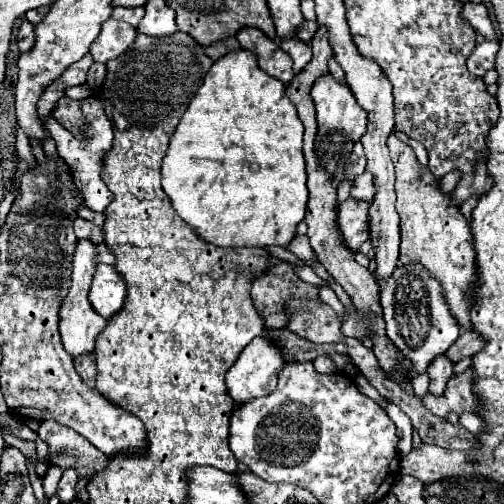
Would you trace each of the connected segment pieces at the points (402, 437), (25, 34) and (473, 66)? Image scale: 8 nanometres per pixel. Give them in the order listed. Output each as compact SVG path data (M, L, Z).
M386 399L385 401L387 404L386 412L397 428L399 454L400 456L407 455L412 450L412 433L414 429L411 420L398 406L392 404L392 402L388 402Z
M24 20L18 32L18 50L28 52L32 46L34 46L34 24Z
M482 42L468 56L468 70L474 76L484 76L484 72L494 68L494 58L496 58L496 48L494 46L484 46L484 42Z

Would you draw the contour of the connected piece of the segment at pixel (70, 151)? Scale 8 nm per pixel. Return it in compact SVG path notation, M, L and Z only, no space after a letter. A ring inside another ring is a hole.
M94 96L86 98L84 104L82 104L82 112L86 116L86 126L84 126L84 132L86 132L86 140L80 140L76 136L72 136L66 128L62 128L62 124L58 124L52 116L48 118L46 122L46 130L52 134L54 142L56 142L56 150L58 150L58 156L70 166L72 174L74 174L74 182L78 184L78 188L82 190L84 194L84 200L86 200L86 206L92 210L92 212L104 212L106 204L112 202L112 194L110 190L106 188L106 184L102 182L100 178L100 168L102 168L102 156L106 150L110 150L112 146L112 124L110 120L106 118L104 114L104 106L100 100L96 100Z

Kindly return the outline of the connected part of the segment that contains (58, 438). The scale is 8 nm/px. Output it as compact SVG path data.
M54 420L42 422L38 436L48 444L48 454L50 454L48 464L60 466L62 470L74 468L80 478L94 476L94 472L98 472L98 468L102 468L102 464L106 464L108 460L106 454L96 450L92 444L88 444L76 431Z

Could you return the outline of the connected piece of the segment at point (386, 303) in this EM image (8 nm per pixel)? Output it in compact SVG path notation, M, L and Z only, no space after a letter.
M418 262L398 266L392 272L390 280L378 286L388 338L398 348L398 352L402 352L412 362L412 370L406 374L406 380L412 382L414 376L428 370L430 360L434 360L436 356L446 352L450 344L454 344L454 340L460 336L460 326L454 320L450 306L446 304L446 296L442 296L442 286Z

